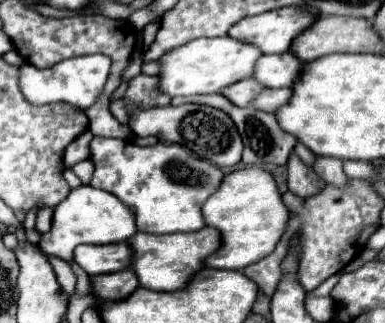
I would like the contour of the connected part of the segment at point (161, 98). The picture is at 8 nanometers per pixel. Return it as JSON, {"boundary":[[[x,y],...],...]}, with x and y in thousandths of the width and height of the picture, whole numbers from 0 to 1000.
{"boundary":[[[356,229],[330,272],[330,303],[351,316],[366,334],[397,334],[397,328],[434,328],[444,316],[439,291],[423,291],[413,279],[413,241]]]}

